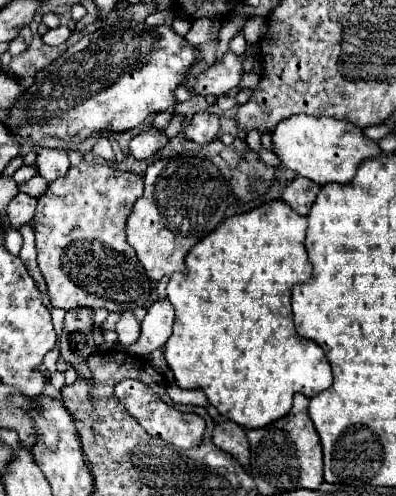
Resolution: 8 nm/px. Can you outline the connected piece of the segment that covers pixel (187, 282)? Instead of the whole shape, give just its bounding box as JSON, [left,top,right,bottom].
[165,200,333,428]

